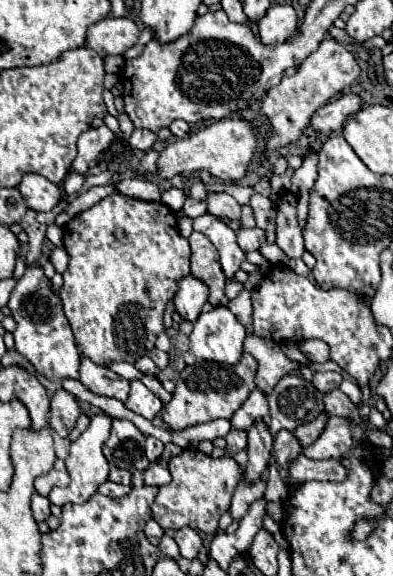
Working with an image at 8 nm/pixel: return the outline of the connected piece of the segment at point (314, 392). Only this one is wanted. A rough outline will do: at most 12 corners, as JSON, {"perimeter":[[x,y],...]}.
{"perimeter":[[284,375],[268,395],[270,431],[296,429],[324,411],[322,393]]}

